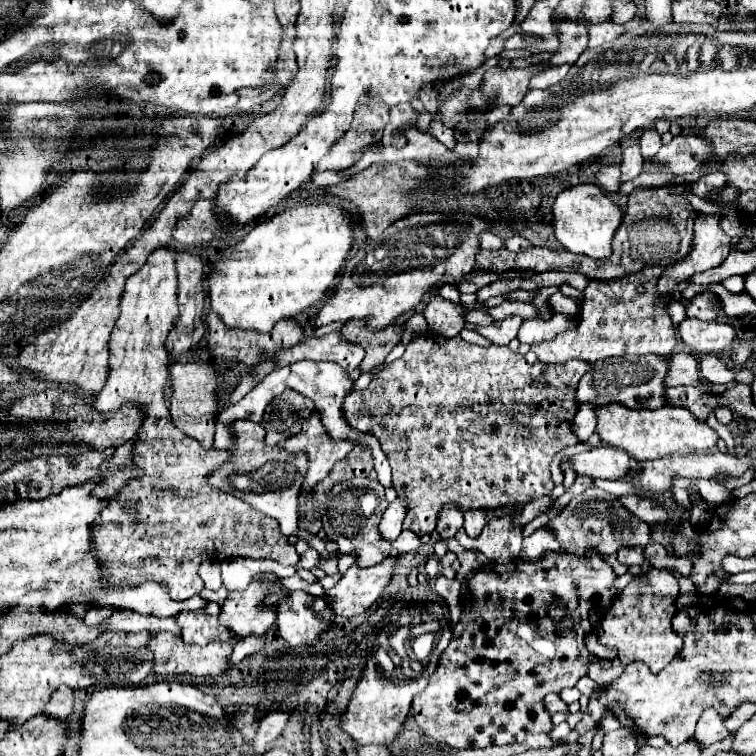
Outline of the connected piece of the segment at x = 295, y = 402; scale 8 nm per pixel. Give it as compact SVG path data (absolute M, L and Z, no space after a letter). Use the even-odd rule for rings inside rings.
M286 389L278 397L274 397L260 421L266 431L264 443L280 445L288 437L300 433L302 423L308 421L308 413L312 413L312 409L312 401L294 389Z

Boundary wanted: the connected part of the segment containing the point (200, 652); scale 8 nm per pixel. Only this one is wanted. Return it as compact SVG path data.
M156 633L156 635L150 635L148 639L148 651L152 653L154 657L154 675L158 675L160 679L166 679L166 681L184 681L186 677L212 677L215 678L220 675L222 669L226 669L230 663L228 663L228 657L232 653L232 645L230 643L224 643L224 641L214 641L214 643L208 643L206 647L198 647L198 645L184 645L178 637L176 641L176 635L172 633Z

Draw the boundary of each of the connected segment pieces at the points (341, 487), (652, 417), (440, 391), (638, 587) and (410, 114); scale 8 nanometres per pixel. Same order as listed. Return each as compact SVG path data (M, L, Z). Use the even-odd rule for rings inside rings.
M354 477L350 481L338 483L328 493L326 513L322 515L326 537L338 545L338 555L356 553L356 565L370 567L384 561L392 553L390 543L382 541L378 535L378 523L388 507L384 499L384 487L378 481L370 481L366 477Z
M602 405L596 409L598 425L596 433L604 443L610 447L624 449L628 457L634 461L648 461L648 459L660 459L672 453L688 455L694 451L706 451L716 445L718 435L714 429L710 429L706 423L698 423L694 415L688 409L682 407L664 407L664 409L638 409L632 411L624 405Z
M436 333L416 335L406 345L406 351L404 351L402 359L392 361L390 365L386 365L386 369L382 369L378 375L374 375L366 389L350 391L346 395L342 411L344 411L344 419L346 419L348 425L358 429L360 433L376 435L376 439L380 441L384 453L388 455L388 461L392 465L394 489L398 491L400 497L404 497L404 501L408 501L406 521L404 521L402 529L414 531L418 537L422 537L422 535L434 531L438 513L448 503L460 507L462 511L466 511L466 509L486 509L486 511L490 511L490 509L498 509L502 505L518 503L518 507L514 507L514 511L520 511L530 499L550 495L550 491L554 489L554 483L552 483L552 477L550 477L552 457L558 451L562 451L564 447L572 447L572 445L578 443L578 439L570 431L570 423L572 423L574 413L578 411L576 399L574 399L576 385L578 385L580 377L588 371L588 367L590 365L586 361L580 361L580 359L572 359L566 365L548 365L548 363L540 363L540 361L536 361L534 365L528 365L526 359L518 351L510 351L508 347L498 347L498 345L480 347L480 345L472 345L472 343L460 339L458 335L456 337L442 337L442 335L436 335Z
M666 569L642 571L638 579L630 581L626 589L604 613L604 619L596 631L598 643L618 651L622 665L642 661L652 673L662 671L682 649L682 639L672 631L672 617L676 613L674 599L678 597L678 581Z
M394 105L390 109L389 121L386 123L386 129L384 129L384 135L382 135L382 143L402 147L406 143L406 137L404 137L402 129L414 127L416 121L418 121L418 113L410 105ZM396 129L402 131L402 135L398 139L394 139L394 135L392 135Z

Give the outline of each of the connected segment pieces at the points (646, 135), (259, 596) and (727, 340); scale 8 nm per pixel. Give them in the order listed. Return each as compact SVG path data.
M646 129L642 135L640 135L640 149L642 149L642 157L644 159L652 159L656 155L656 151L660 149L660 133L656 129Z
M252 581L244 591L230 593L220 611L220 625L224 625L234 639L246 639L250 635L262 637L276 621L276 613L264 609L262 603L270 591L278 591L280 585L264 585Z
M686 317L678 325L678 333L682 343L696 353L712 353L712 351L728 351L732 339L736 337L736 329L718 321L700 321Z

